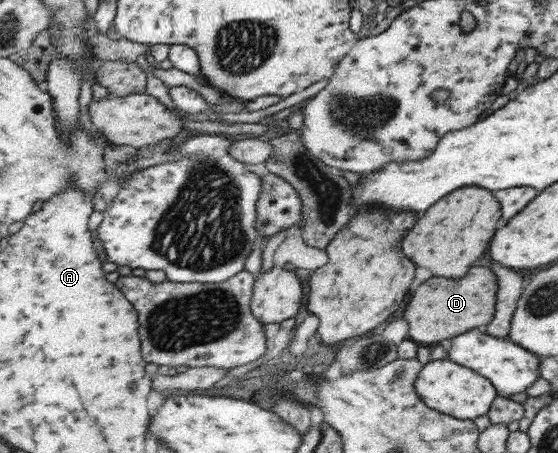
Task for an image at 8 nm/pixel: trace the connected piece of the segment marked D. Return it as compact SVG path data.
M469 268L467 274L457 280L449 280L449 278L425 280L411 294L403 312L403 320L409 326L409 341L427 346L445 342L453 336L487 324L493 318L495 290L497 290L495 274L487 268Z

